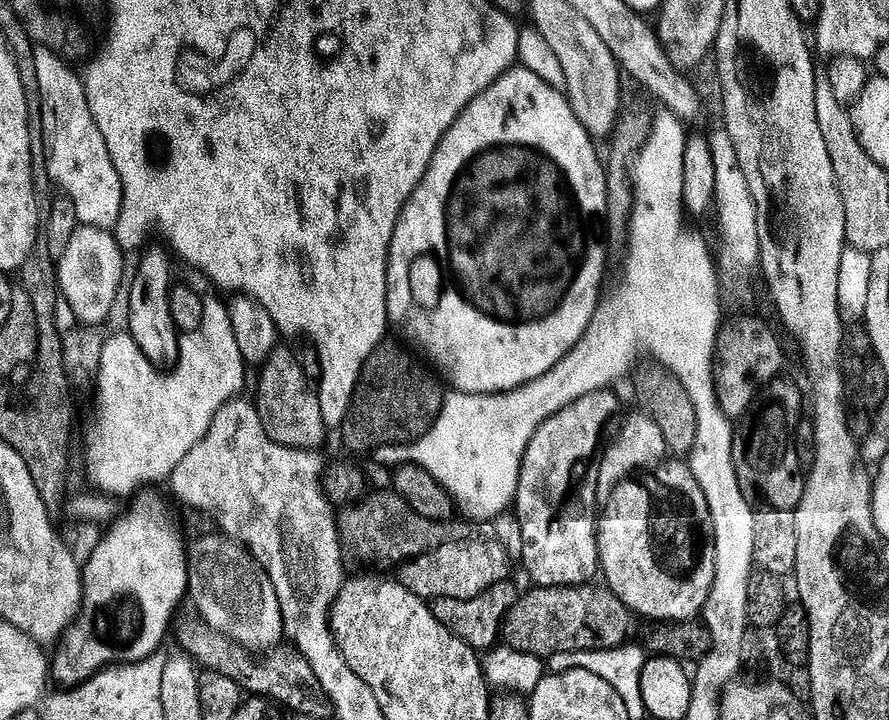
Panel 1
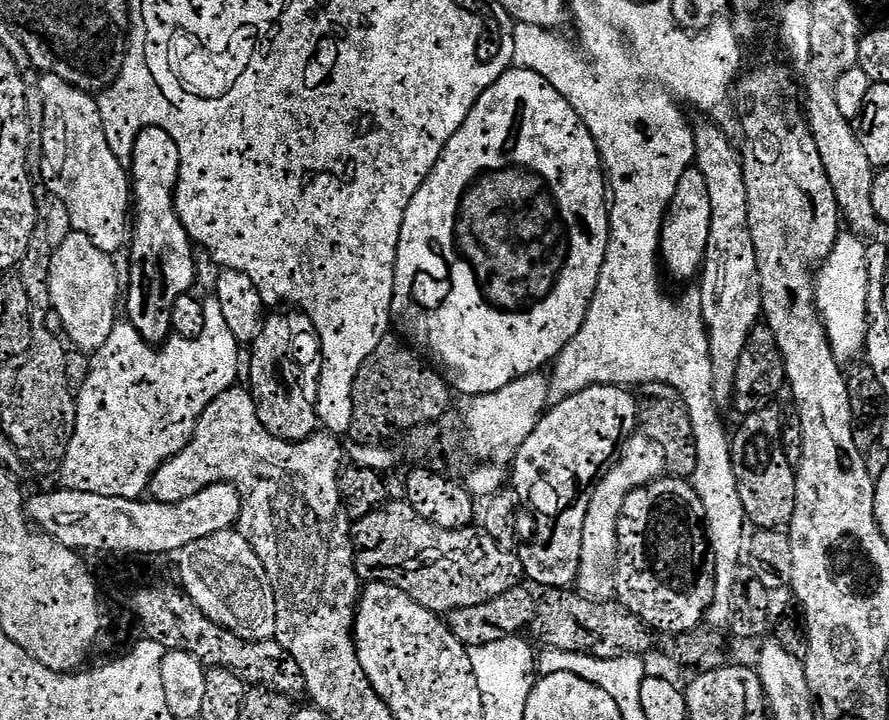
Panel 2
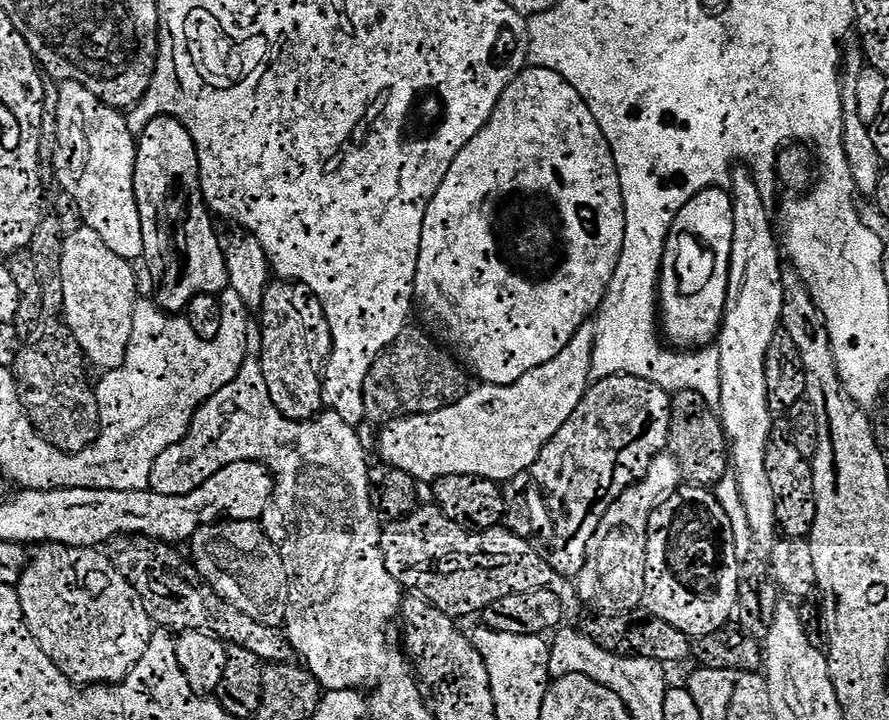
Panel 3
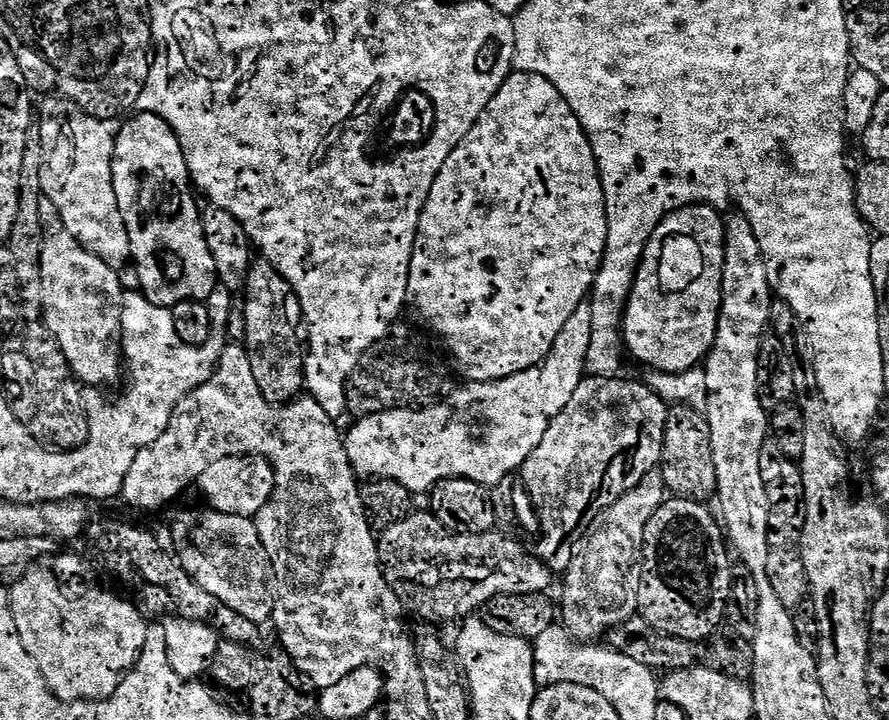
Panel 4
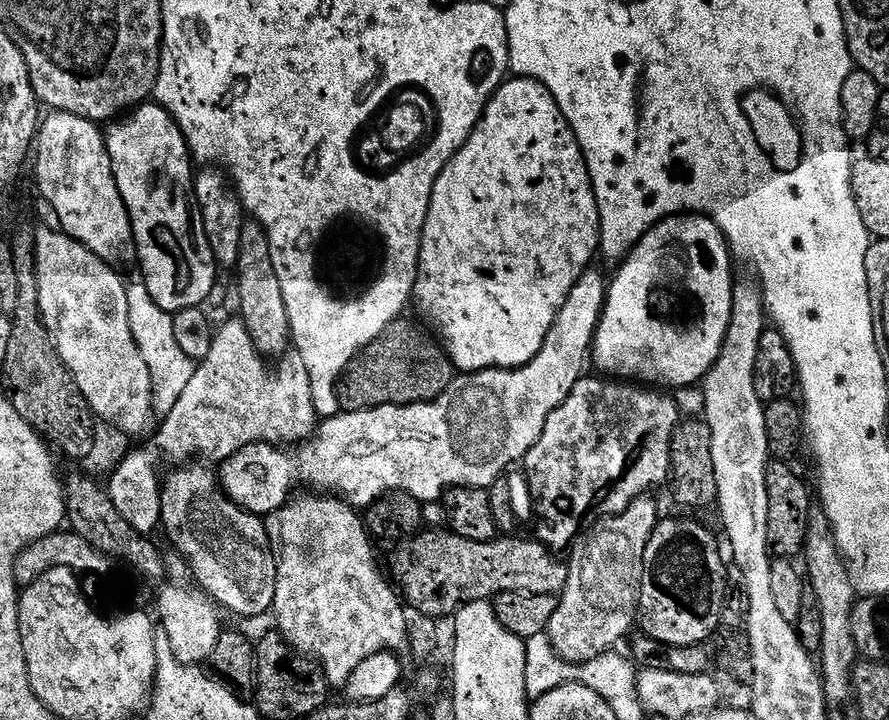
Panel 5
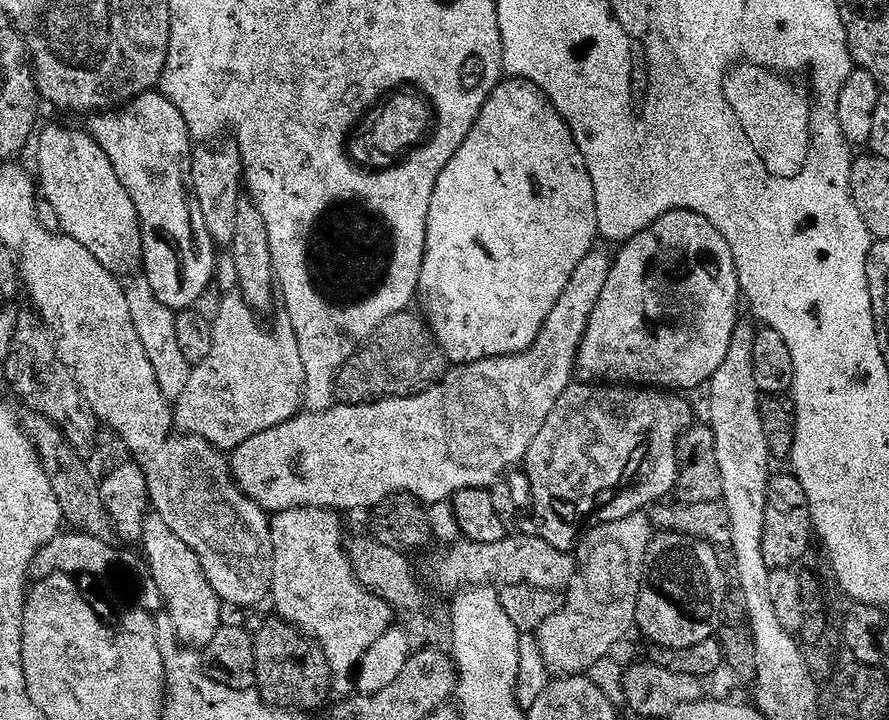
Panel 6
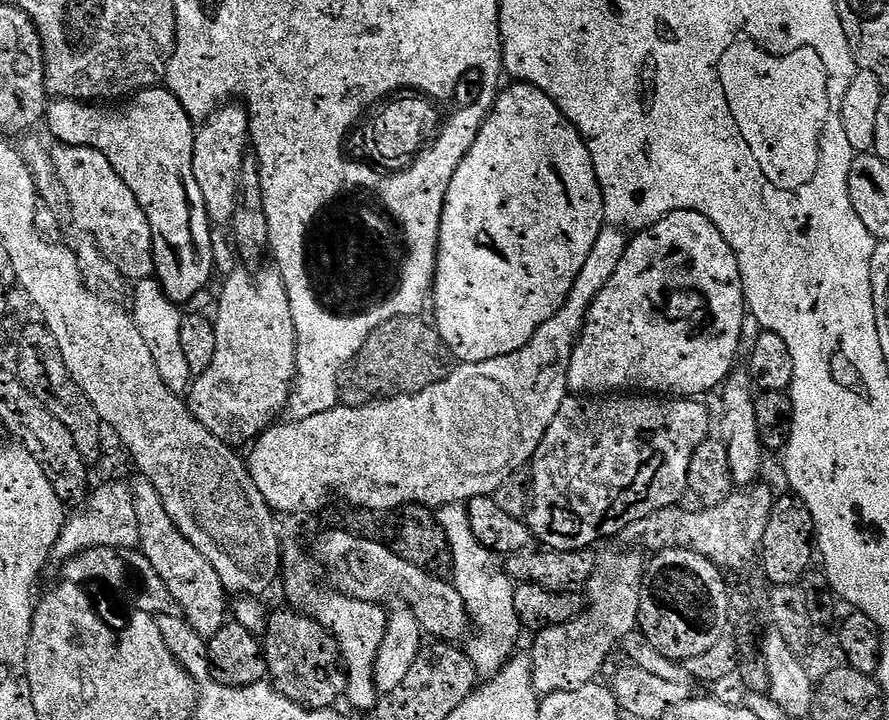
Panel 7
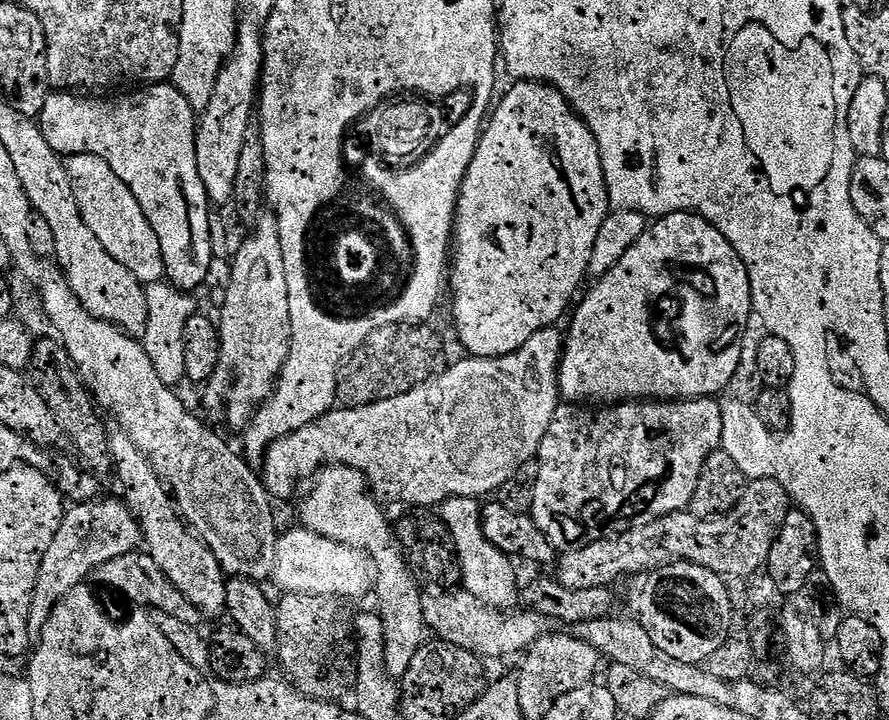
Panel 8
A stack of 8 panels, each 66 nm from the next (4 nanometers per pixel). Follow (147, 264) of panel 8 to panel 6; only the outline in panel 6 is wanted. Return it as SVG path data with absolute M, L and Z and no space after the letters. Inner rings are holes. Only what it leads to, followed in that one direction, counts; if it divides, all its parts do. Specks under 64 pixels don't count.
M52 124L42 132L39 133L40 145L36 148L36 168L40 171L38 188L43 199L54 206L63 235L82 242L82 246L86 246L86 250L90 250L90 254L94 254L94 258L98 258L98 262L102 262L102 266L106 266L113 276L135 277L144 266L144 235L140 229L138 210L130 194L126 194L122 182L118 182L118 174L114 174L114 166L110 158L106 158L106 150L102 150L102 146L98 146L98 142L81 129L79 132L76 128Z

